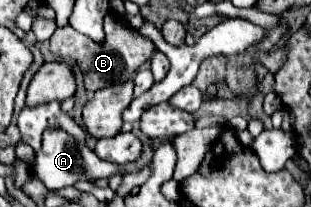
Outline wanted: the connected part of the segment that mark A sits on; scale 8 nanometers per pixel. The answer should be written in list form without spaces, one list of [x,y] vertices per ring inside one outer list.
[[[47,129],[43,133],[43,147],[41,147],[41,151],[35,153],[35,165],[33,165],[33,173],[51,191],[73,185],[79,179],[87,179],[87,181],[89,179],[101,179],[101,177],[111,177],[119,171],[121,171],[119,165],[101,161],[99,157],[95,157],[95,153],[87,145],[77,145],[77,141],[71,135],[63,133],[61,129]]]

